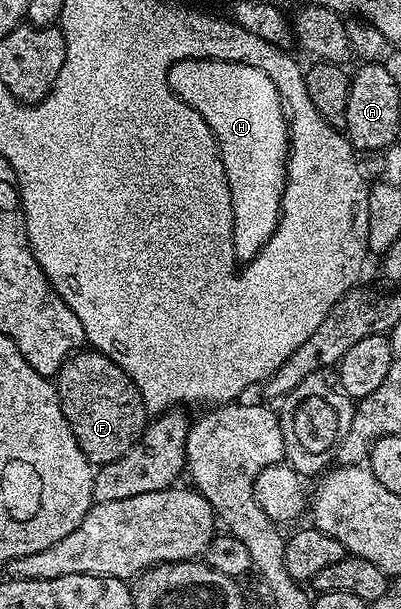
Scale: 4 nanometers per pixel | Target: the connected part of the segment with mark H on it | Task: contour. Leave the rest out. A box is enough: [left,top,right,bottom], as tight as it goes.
[168,58,288,264]

